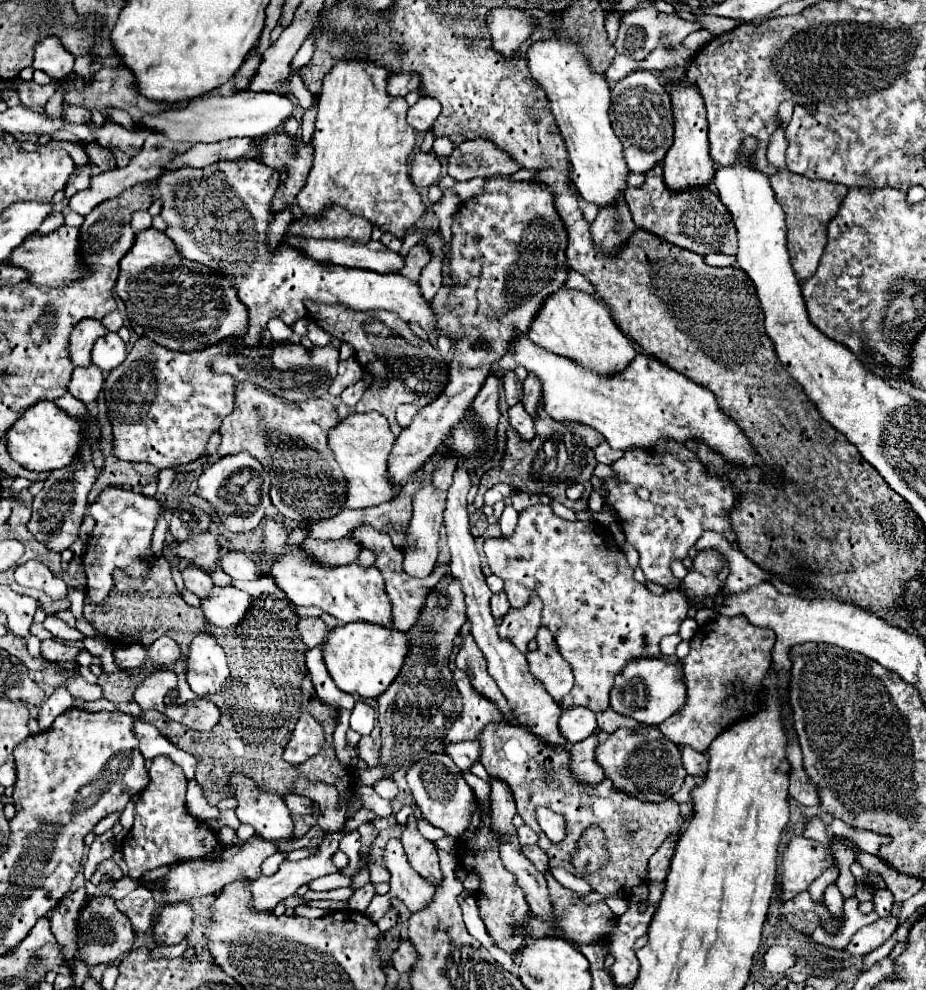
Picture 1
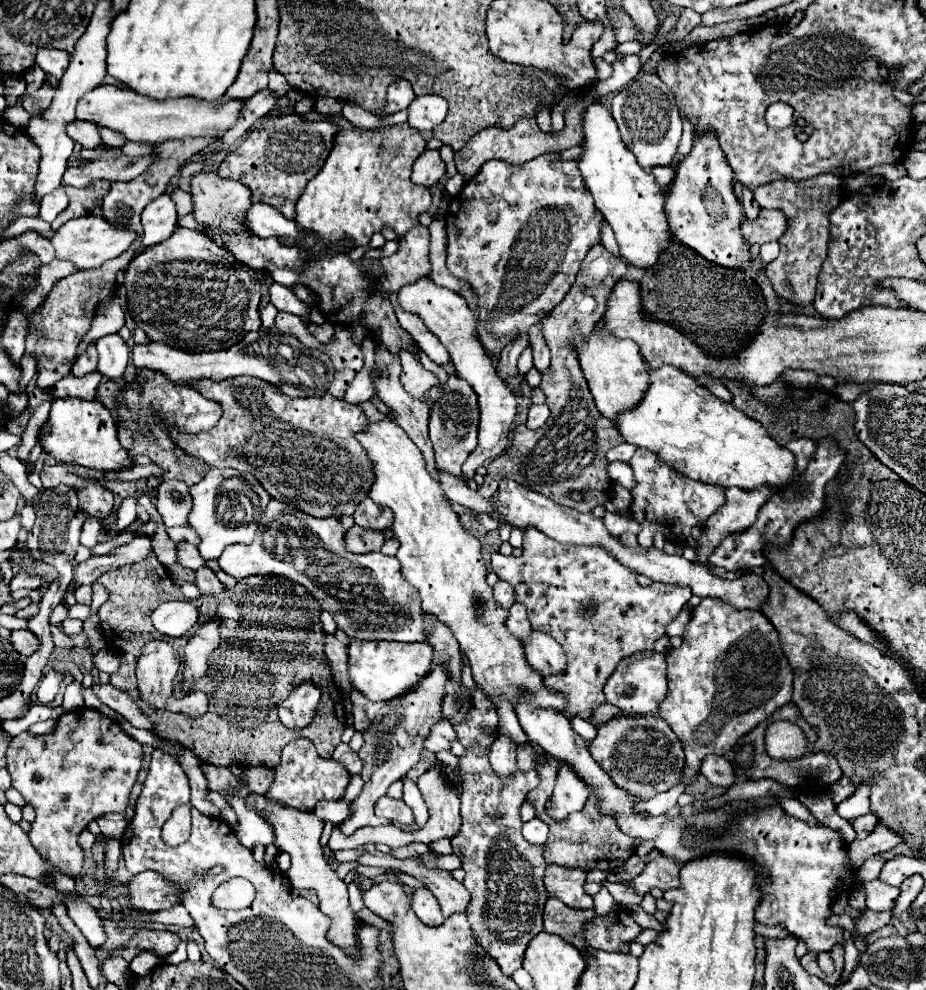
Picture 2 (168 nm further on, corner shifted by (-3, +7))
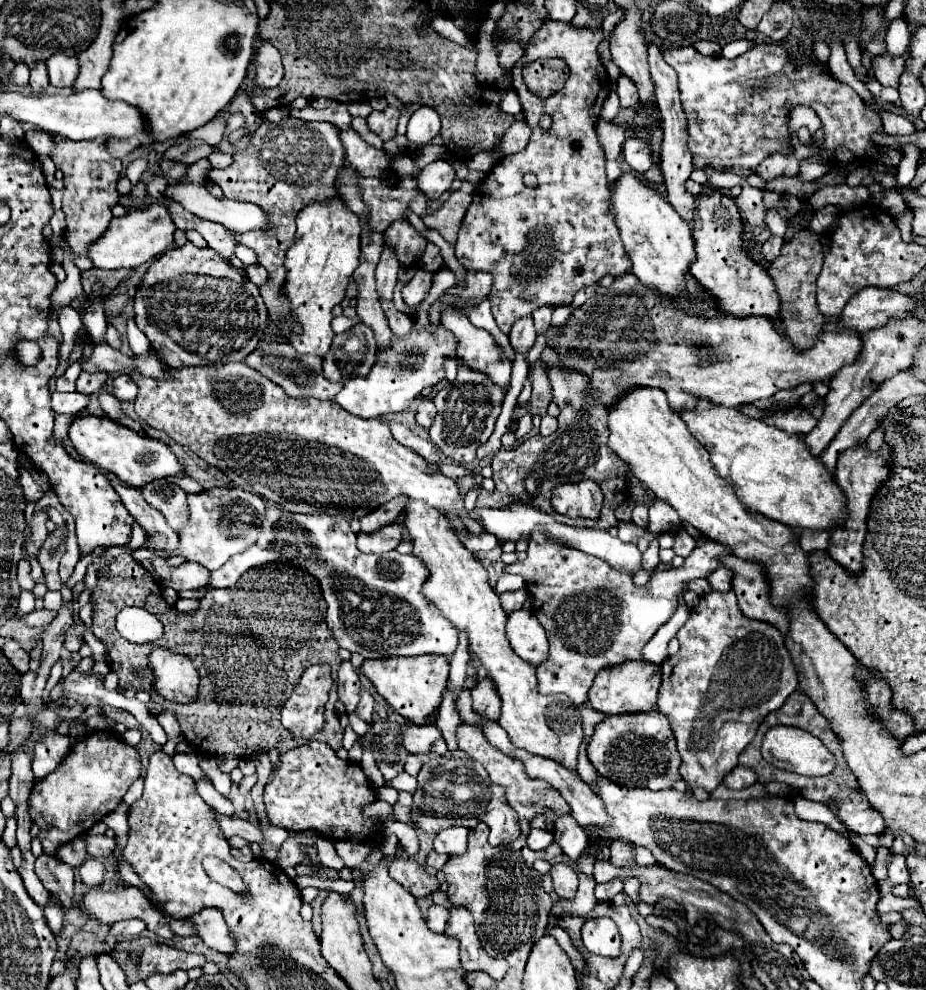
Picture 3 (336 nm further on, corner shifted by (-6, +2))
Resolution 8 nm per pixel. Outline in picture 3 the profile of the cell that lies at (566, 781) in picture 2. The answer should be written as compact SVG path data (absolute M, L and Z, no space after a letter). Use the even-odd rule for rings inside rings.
M565 813L555 821L555 841L561 845L565 855L577 857L589 843L589 831L587 827L581 827L573 815Z

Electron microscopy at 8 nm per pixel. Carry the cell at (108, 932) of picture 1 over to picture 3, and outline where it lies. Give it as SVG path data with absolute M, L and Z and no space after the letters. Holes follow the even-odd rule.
M201 909L199 913L187 917L187 921L193 923L197 937L205 945L209 945L211 949L217 949L221 953L233 953L235 941L233 941L233 937L229 937L227 923L219 909Z

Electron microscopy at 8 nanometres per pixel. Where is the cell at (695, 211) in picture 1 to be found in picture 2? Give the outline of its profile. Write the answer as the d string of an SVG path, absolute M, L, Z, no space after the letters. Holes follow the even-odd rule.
M762 210L758 220L744 220L742 232L748 244L766 244L778 240L786 230L786 216L778 210Z

